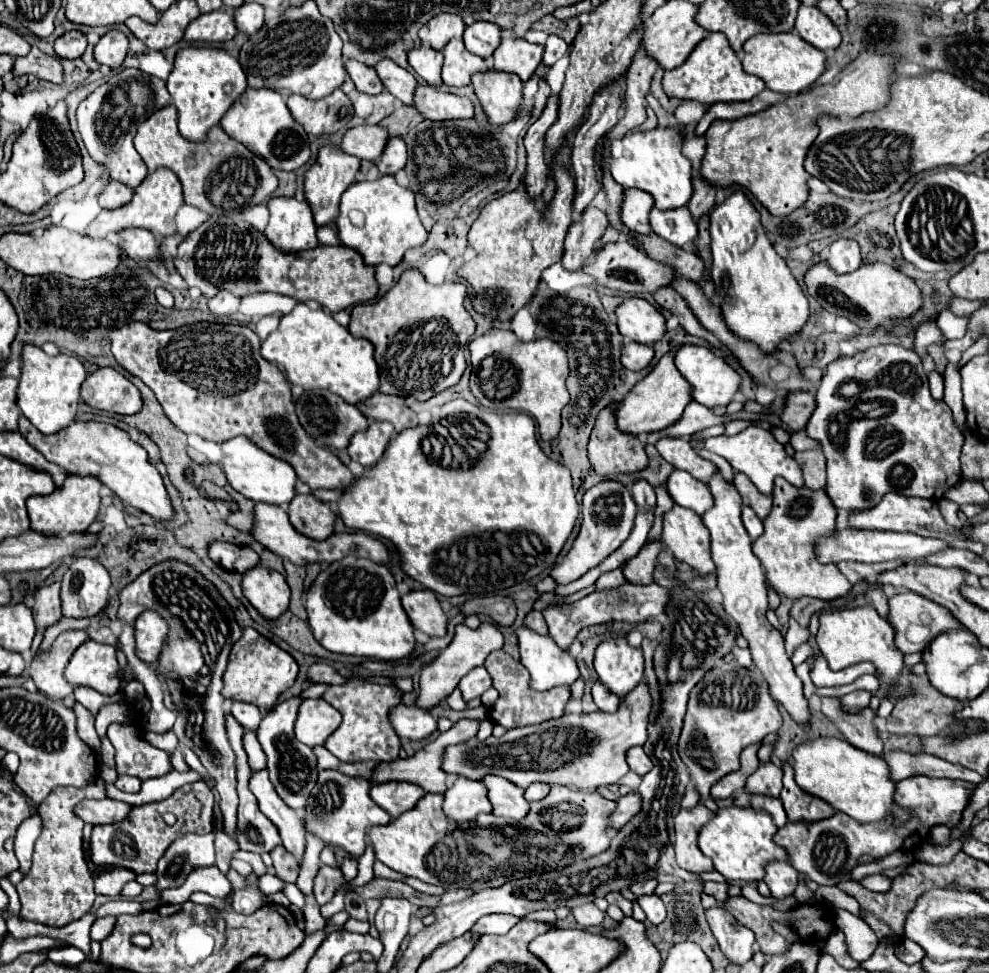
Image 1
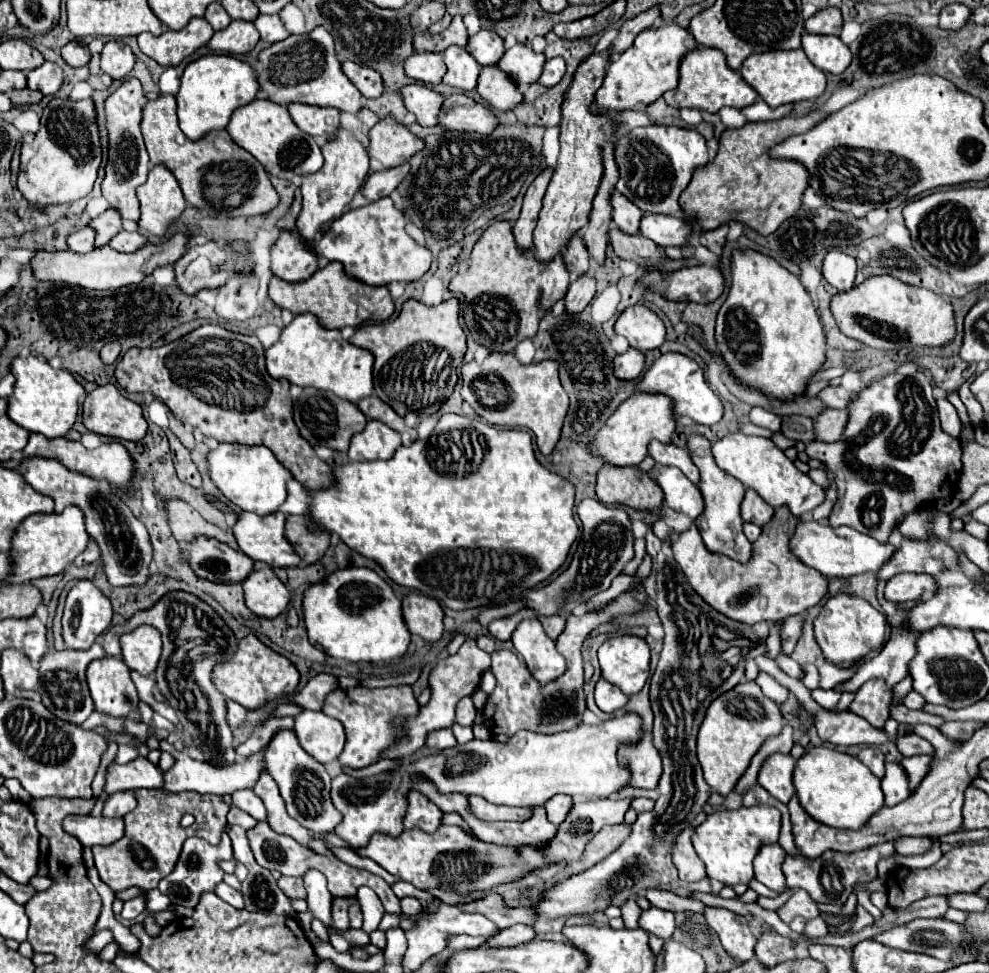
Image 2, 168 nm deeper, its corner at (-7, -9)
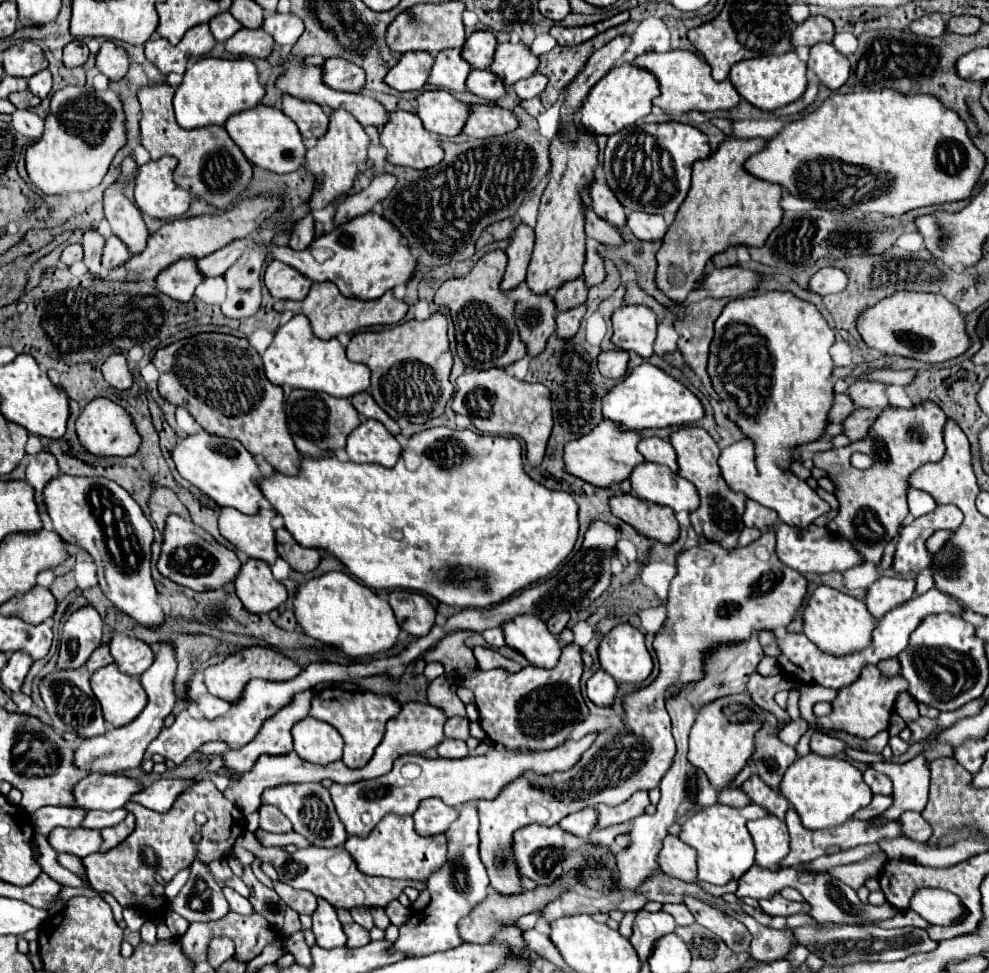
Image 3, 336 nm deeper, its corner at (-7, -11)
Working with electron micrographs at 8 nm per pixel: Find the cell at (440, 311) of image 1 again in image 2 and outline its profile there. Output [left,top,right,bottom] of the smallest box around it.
[349,298,467,416]

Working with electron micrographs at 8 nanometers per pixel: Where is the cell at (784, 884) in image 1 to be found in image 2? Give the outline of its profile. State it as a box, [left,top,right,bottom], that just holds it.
[753,842,785,892]

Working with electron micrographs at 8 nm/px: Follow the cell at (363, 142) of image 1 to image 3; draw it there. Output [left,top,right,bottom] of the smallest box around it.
[379,112,443,168]

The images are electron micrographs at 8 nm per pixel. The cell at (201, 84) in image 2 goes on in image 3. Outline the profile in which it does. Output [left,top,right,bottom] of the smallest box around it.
[173,58,265,130]

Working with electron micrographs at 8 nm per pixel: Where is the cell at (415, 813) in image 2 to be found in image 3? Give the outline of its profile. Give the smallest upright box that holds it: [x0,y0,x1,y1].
[413,798,457,836]

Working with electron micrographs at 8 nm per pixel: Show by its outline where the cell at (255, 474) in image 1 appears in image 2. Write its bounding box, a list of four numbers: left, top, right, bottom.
[205,442,291,514]

